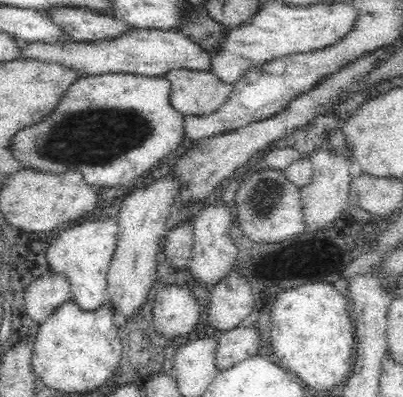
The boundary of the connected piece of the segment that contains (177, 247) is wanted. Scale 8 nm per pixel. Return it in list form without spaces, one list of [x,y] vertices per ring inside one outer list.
[[[192,221],[184,222],[164,233],[164,254],[176,271],[187,270],[191,259],[194,235]]]

